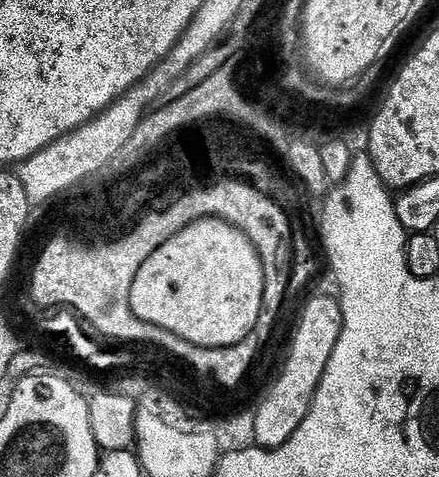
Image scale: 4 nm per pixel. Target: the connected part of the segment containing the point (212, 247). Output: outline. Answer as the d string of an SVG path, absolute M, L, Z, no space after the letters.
M208 218L194 220L185 230L181 230L176 236L171 236L169 242L165 242L165 246L161 246L161 250L153 253L149 262L145 262L145 266L141 266L141 270L137 270L137 278L133 282L133 290L131 291L133 314L153 326L161 326L165 330L177 334L180 341L188 340L193 342L195 346L205 346L206 348L228 348L241 342L246 336L252 335L257 326L257 318L261 314L261 294L263 293L265 268L263 268L262 258L259 257L260 249L252 243L248 233L242 232L242 230L244 230L242 227L236 226L230 220Z

